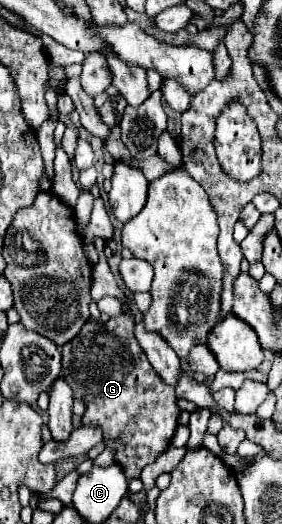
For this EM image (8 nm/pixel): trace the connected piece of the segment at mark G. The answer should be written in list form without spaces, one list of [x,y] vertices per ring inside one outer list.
[[[128,313],[118,315],[104,325],[88,321],[88,325],[84,325],[82,331],[62,347],[62,377],[72,387],[74,397],[86,403],[86,413],[82,417],[82,423],[102,427],[106,445],[116,447],[114,461],[118,461],[124,467],[128,479],[140,477],[140,471],[170,447],[180,417],[178,397],[174,393],[174,387],[164,385],[164,381],[156,377],[156,371],[146,359],[146,353],[140,349],[134,337],[132,315]]]

